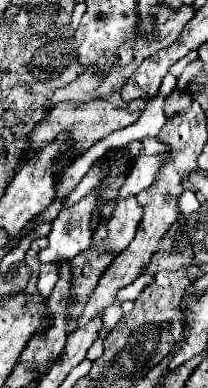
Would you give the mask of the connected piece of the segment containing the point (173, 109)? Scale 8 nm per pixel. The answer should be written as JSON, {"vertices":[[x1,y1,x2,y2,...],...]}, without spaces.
{"vertices":[[183,89,181,93,171,93,165,101,165,113,167,117,173,117,179,111,185,111,191,105,191,93,187,89]]}

